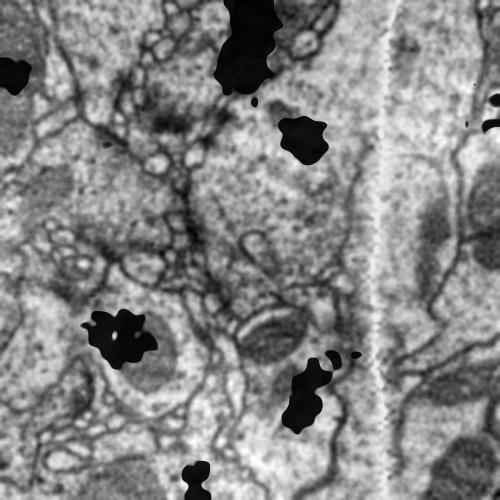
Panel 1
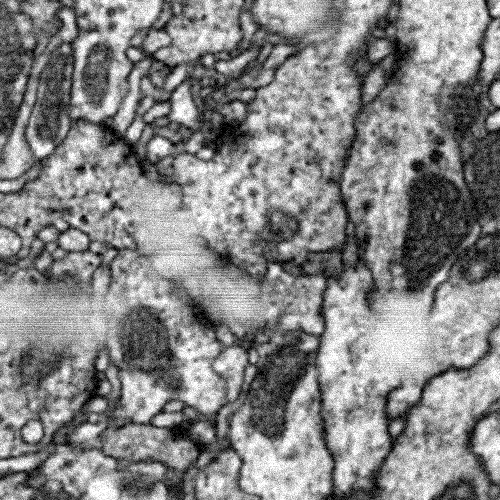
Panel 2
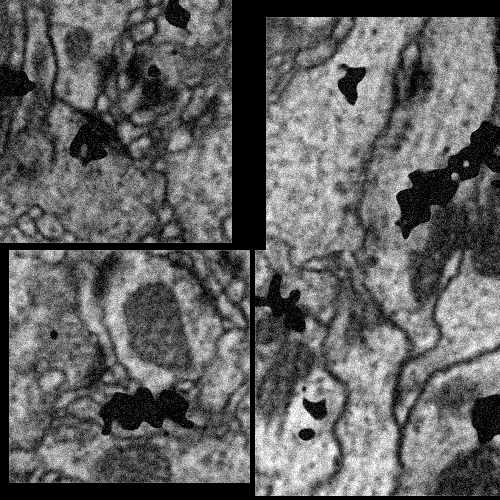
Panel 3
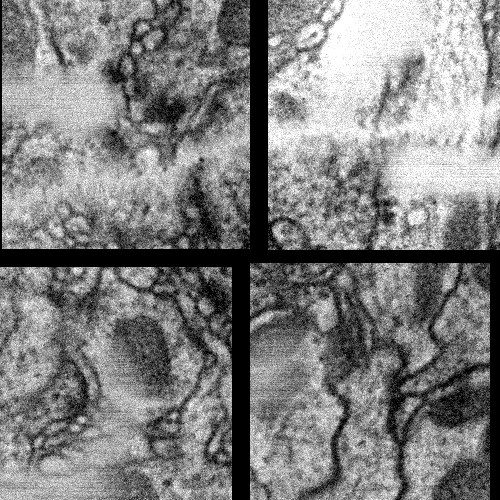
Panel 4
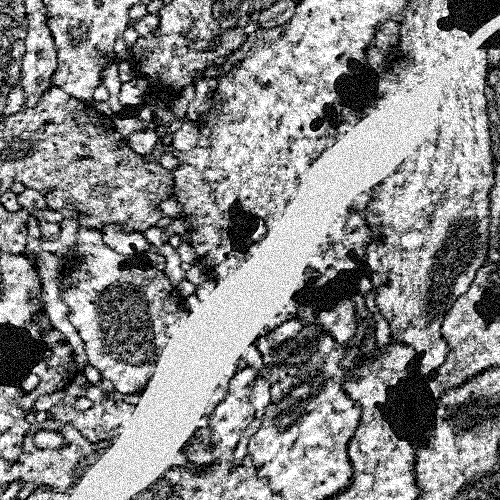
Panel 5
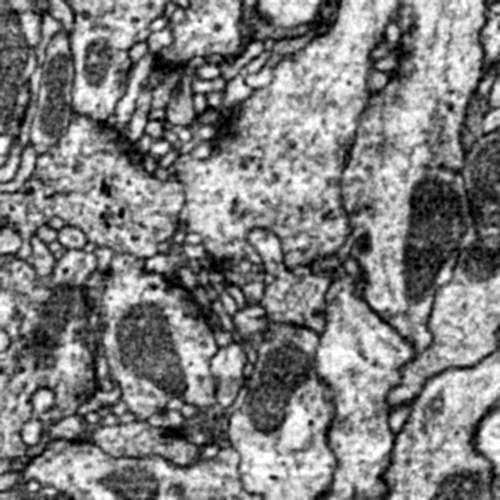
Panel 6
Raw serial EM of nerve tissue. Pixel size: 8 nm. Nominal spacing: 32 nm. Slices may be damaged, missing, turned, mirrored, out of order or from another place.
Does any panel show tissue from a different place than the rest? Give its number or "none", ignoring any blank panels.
none

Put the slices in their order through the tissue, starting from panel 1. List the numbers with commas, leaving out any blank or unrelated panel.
1, 4, 5, 3, 6, 2

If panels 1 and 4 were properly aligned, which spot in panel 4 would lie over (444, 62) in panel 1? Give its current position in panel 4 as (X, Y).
(450, 74)

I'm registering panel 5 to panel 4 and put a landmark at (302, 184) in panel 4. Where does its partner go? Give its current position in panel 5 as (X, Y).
(263, 179)

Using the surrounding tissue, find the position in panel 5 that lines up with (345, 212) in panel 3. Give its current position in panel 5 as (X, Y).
(349, 212)

